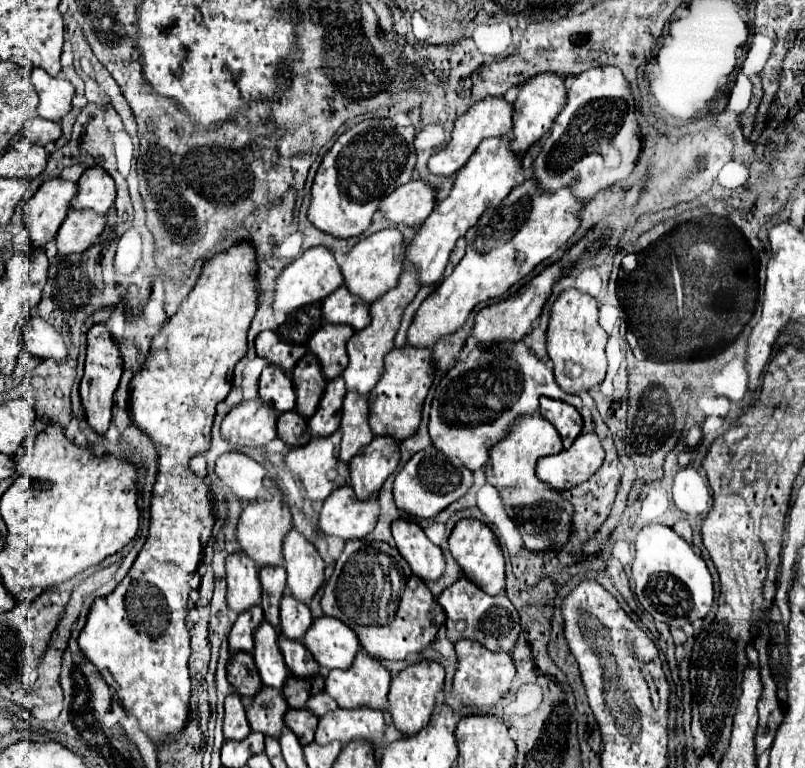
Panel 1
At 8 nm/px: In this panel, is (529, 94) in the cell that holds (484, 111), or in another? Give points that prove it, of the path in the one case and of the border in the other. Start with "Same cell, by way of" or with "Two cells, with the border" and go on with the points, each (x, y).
Two cells, with the border (509, 137), (511, 136), (513, 127), (513, 104)

